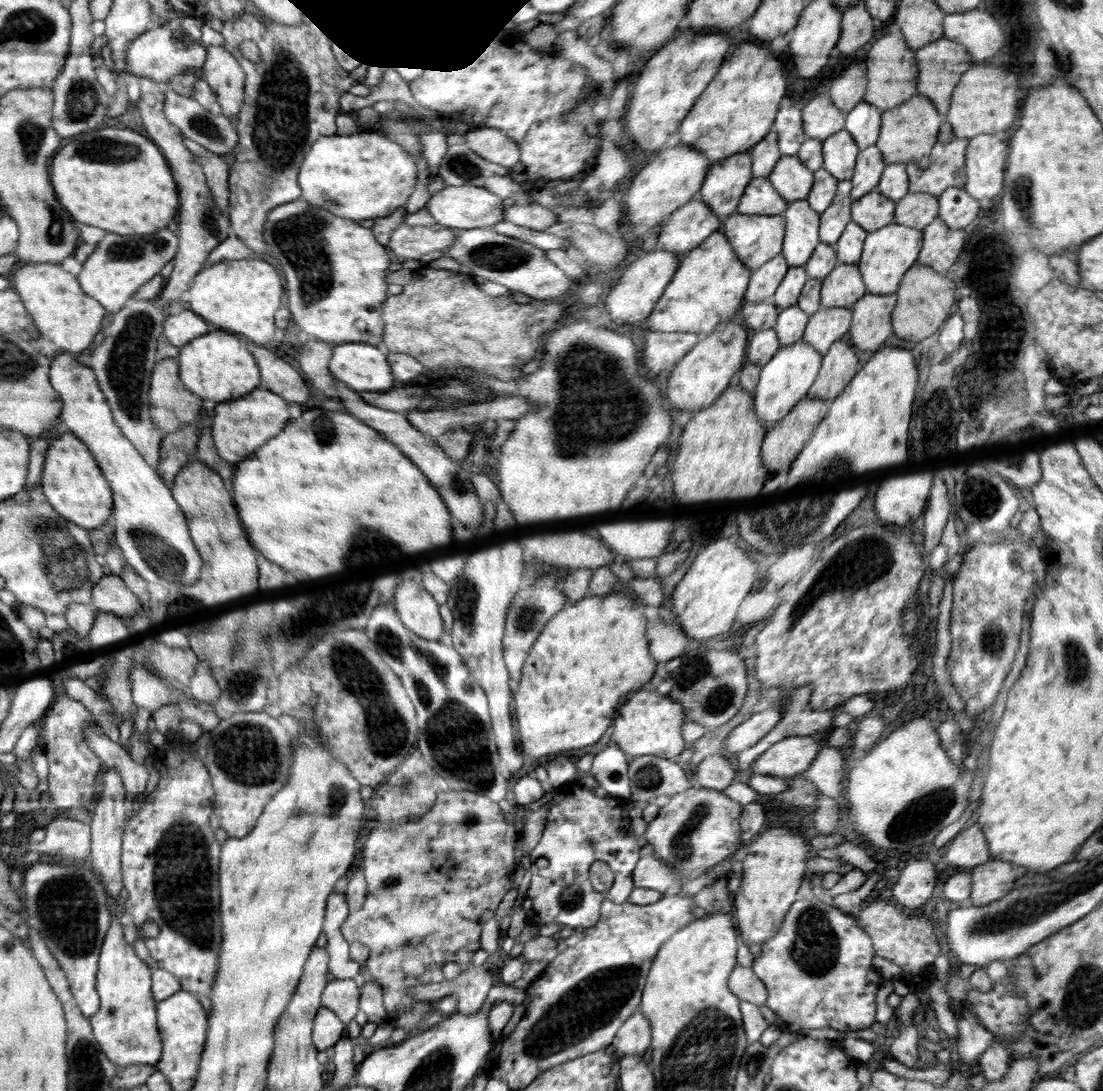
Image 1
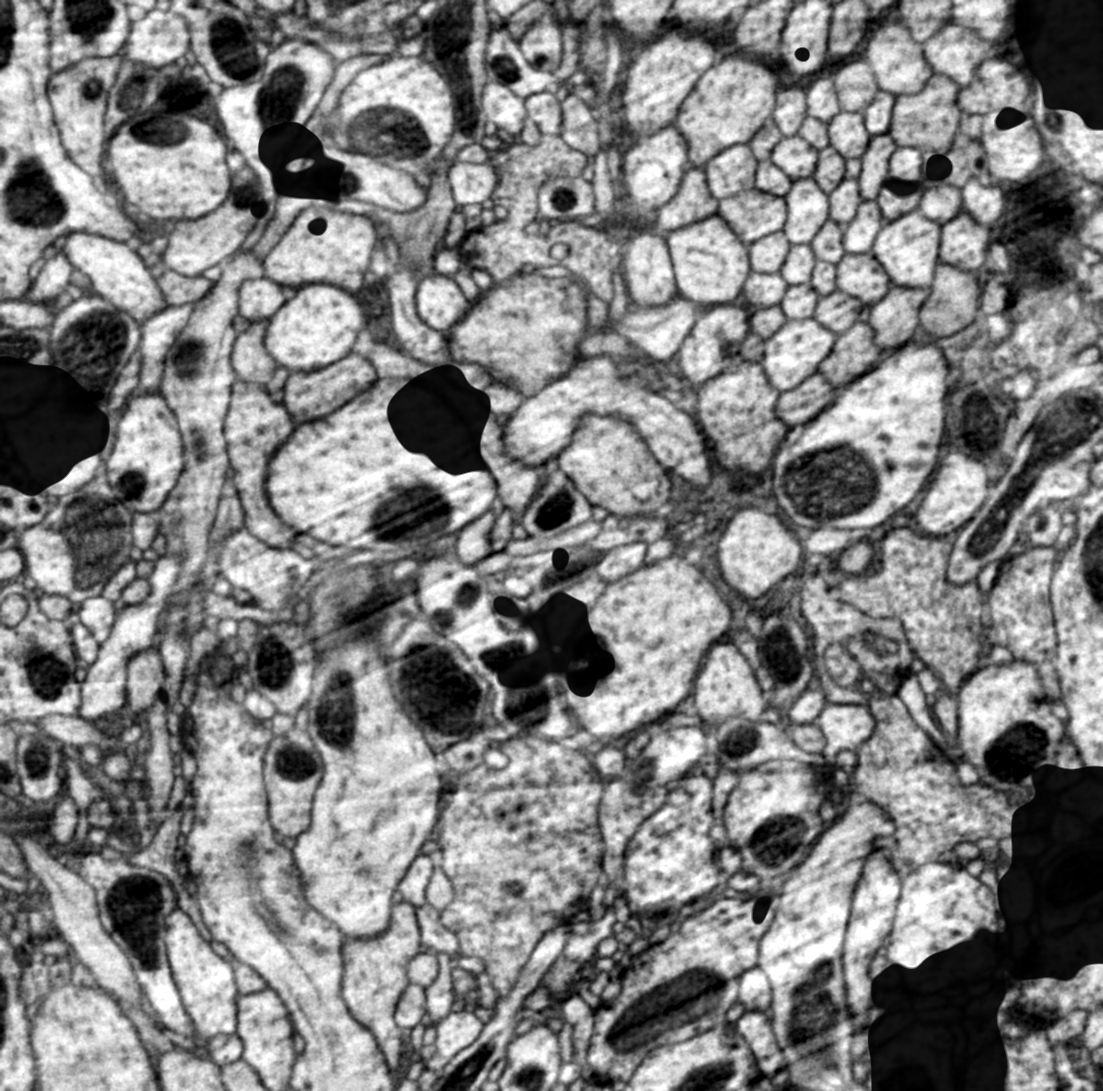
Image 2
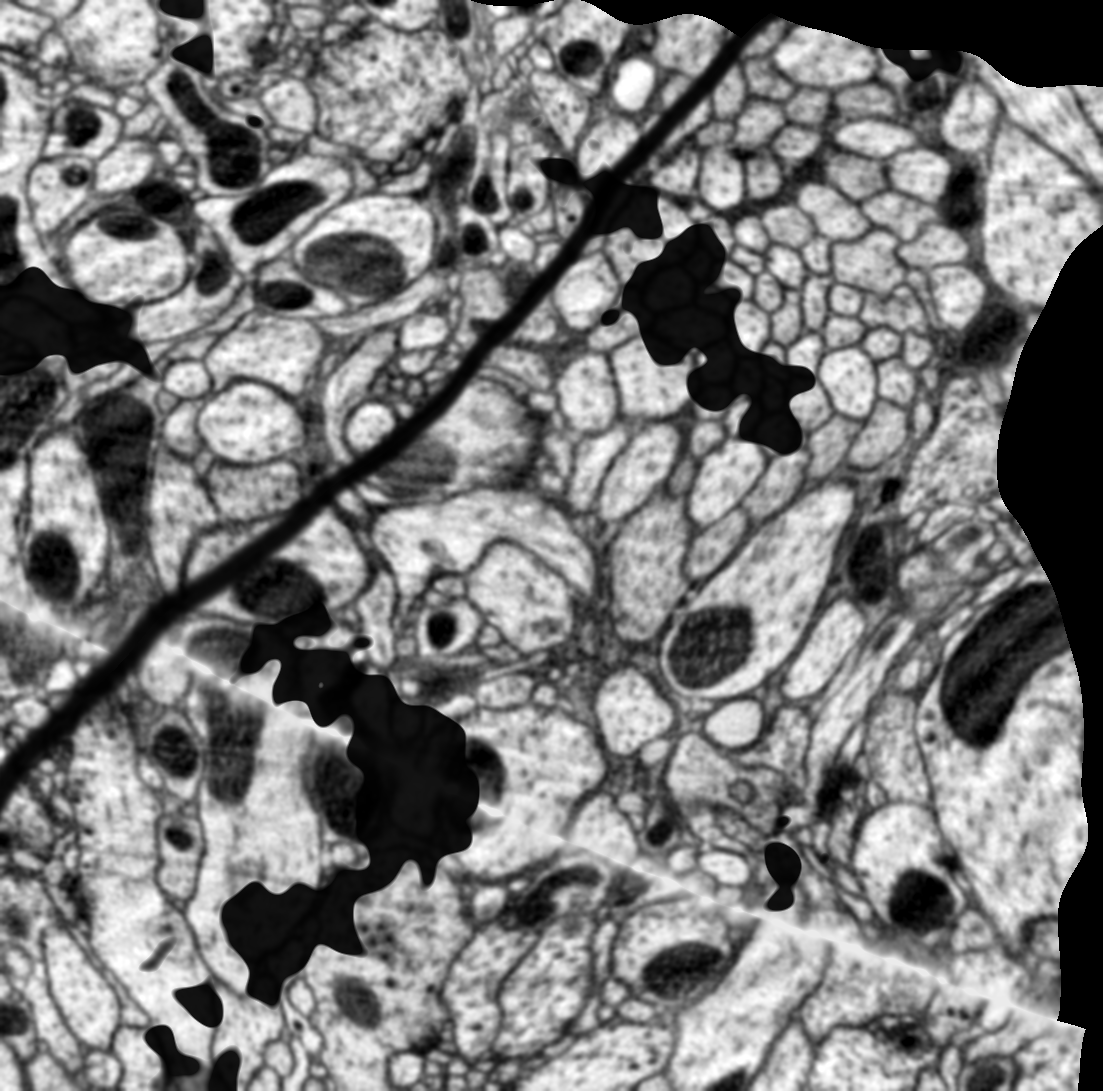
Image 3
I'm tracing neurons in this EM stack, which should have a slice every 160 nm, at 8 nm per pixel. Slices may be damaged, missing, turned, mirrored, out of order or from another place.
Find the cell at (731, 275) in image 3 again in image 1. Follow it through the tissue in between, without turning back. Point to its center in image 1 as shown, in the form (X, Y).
(791, 178)

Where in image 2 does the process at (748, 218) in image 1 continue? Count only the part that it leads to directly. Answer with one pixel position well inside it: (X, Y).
(754, 214)

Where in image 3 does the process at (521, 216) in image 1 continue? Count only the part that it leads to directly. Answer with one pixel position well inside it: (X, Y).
(517, 246)

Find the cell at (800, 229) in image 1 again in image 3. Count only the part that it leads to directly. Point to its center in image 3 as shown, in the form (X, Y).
(751, 323)

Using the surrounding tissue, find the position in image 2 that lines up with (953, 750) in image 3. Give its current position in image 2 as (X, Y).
(1087, 608)

